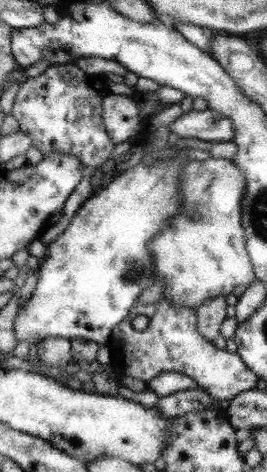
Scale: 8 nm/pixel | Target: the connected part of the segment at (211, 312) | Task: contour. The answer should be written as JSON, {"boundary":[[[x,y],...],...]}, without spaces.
{"boundary":[[[225,295],[215,296],[205,300],[197,307],[197,329],[210,343],[213,343],[217,336],[221,335],[220,328],[223,321],[229,320],[225,309],[227,301]]]}

